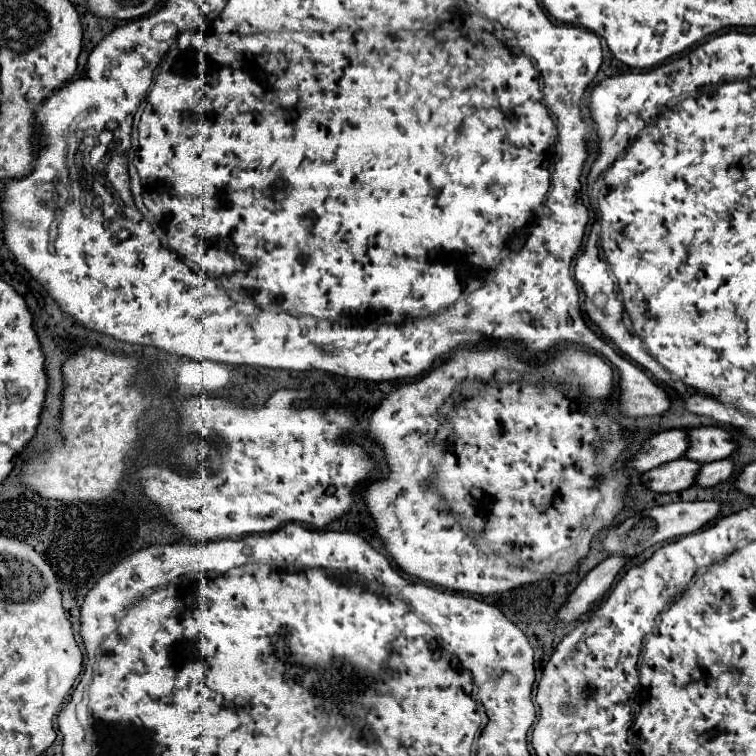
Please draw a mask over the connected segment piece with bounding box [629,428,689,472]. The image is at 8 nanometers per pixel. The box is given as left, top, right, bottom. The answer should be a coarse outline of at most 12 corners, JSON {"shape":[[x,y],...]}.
{"shape":[[665,430],[629,462],[639,472],[683,458],[687,430]]}

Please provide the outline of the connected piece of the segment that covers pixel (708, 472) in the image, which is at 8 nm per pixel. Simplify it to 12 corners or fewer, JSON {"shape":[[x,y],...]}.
{"shape":[[731,458],[703,464],[695,482],[717,486],[737,474]]}

